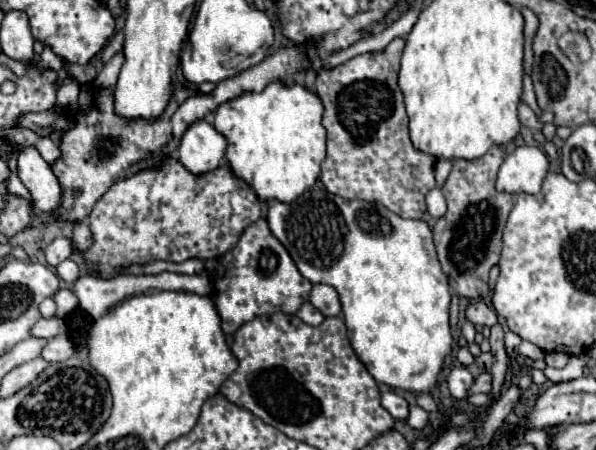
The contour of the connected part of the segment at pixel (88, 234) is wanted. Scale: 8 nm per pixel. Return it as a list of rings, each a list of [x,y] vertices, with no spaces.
[[[88,221],[76,223],[76,225],[74,225],[74,237],[72,237],[72,247],[74,247],[74,251],[84,253],[84,251],[90,249],[90,243],[94,243],[94,239],[92,239],[92,231],[90,231]]]

